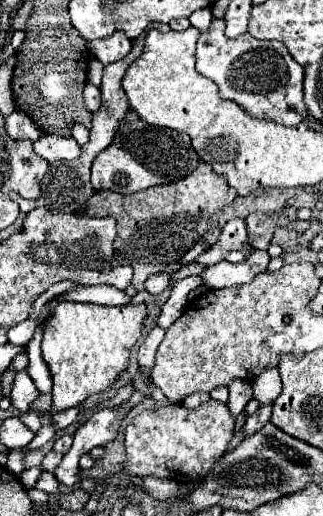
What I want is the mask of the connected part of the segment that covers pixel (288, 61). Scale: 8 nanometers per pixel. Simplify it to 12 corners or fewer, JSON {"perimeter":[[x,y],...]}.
{"perimeter":[[214,18],[196,70],[254,118],[306,118],[282,42],[228,38]]}

